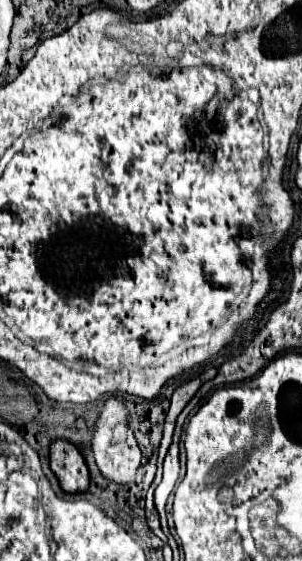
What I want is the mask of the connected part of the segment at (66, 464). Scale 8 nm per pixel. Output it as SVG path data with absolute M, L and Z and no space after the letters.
M55 439L49 449L49 465L57 475L59 485L67 493L85 491L89 485L89 471L81 451L67 439Z

